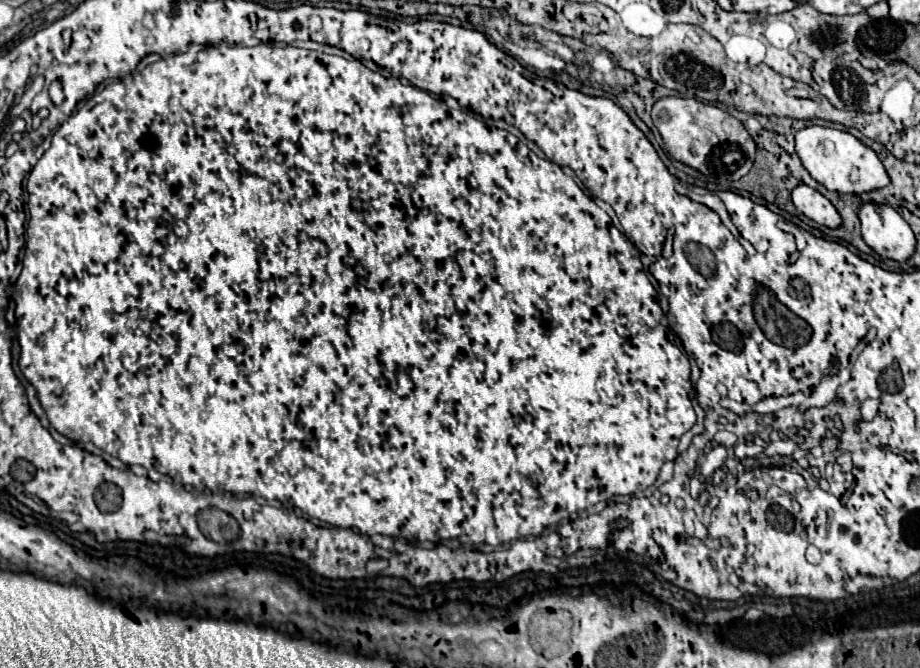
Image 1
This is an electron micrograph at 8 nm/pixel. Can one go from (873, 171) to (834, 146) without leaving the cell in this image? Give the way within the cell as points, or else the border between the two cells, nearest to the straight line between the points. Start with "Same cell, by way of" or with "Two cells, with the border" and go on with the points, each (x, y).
Same cell, by way of (848, 158), (832, 153)

